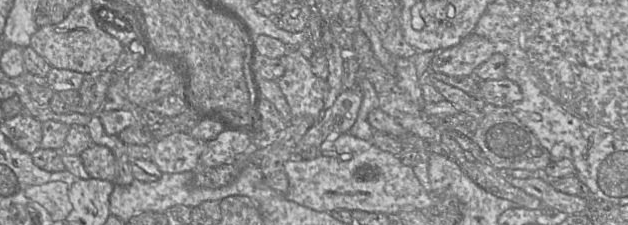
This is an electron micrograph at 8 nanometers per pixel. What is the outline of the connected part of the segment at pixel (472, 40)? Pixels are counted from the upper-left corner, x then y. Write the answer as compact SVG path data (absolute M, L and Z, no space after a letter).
M471 33L458 45L435 53L430 65L431 73L473 76L476 68L496 52L489 40Z

